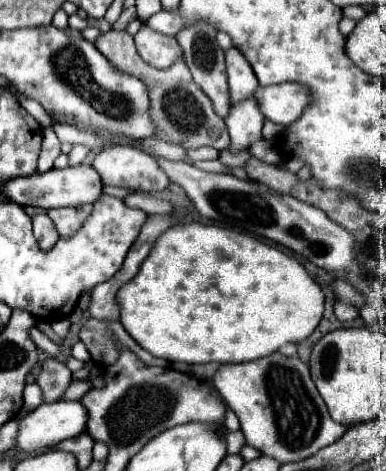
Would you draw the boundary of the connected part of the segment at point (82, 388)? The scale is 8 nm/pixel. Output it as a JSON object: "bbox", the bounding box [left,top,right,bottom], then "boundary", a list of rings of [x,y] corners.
{"bbox":[62,379,92,401],"boundary":[[[72,379],[72,381],[70,381],[70,385],[68,385],[68,389],[64,391],[62,399],[64,399],[64,401],[80,401],[80,399],[82,399],[82,395],[86,395],[90,389],[92,389],[92,383],[90,383],[88,379],[86,379],[86,381]]]}

